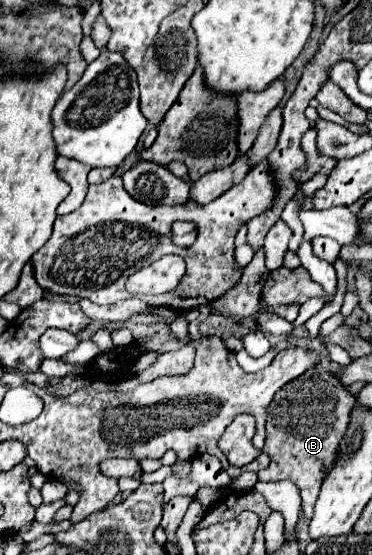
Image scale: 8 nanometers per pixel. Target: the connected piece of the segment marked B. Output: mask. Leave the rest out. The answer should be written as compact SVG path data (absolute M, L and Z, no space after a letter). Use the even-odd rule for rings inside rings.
M314 365L304 371L298 379L278 391L268 407L266 421L266 443L264 453L270 457L270 465L258 471L260 481L290 479L302 497L302 515L312 519L314 503L326 471L334 465L338 443L348 427L348 415L356 405L356 397L342 389L324 367Z

